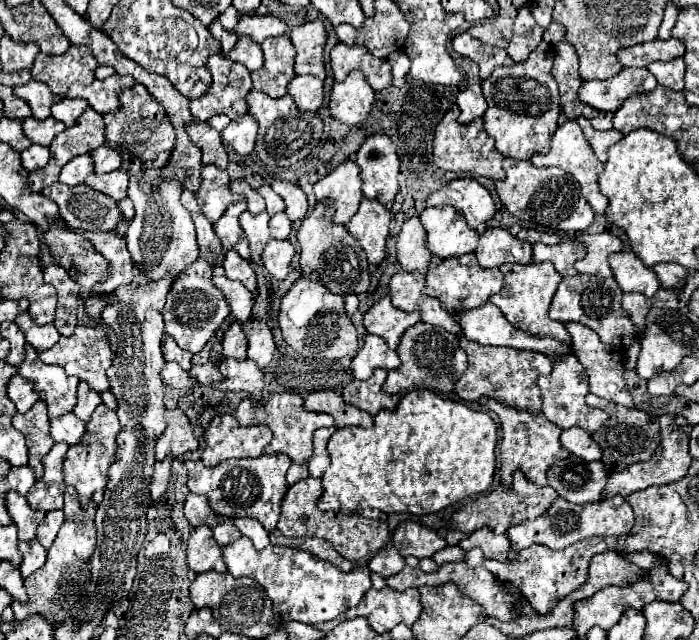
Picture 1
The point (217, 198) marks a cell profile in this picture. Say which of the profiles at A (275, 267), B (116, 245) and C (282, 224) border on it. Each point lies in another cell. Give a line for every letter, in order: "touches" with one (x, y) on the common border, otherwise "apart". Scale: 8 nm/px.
A: apart
B: apart
C: apart

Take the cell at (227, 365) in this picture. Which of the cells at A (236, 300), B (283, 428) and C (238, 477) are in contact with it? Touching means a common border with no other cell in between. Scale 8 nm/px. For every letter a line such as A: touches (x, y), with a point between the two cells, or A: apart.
A: apart
B: touches (254, 399)
C: apart

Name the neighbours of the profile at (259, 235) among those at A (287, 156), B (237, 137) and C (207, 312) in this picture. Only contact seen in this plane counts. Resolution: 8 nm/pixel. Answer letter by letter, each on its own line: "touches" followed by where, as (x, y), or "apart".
A: apart
B: apart
C: apart

